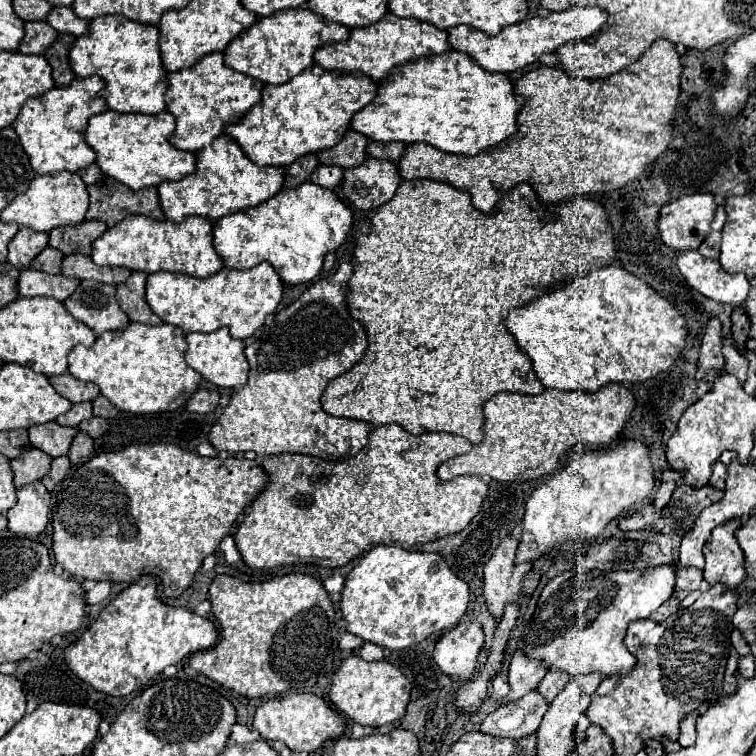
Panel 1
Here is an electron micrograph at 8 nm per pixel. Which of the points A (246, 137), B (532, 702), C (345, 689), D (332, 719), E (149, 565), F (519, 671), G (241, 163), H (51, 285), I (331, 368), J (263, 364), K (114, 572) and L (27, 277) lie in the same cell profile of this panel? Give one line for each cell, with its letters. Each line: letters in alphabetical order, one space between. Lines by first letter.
A
B
C
D
E K
F
G
H L
I J

